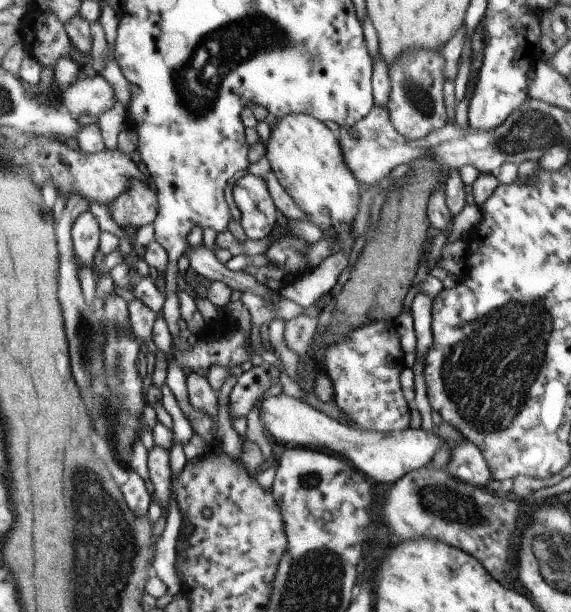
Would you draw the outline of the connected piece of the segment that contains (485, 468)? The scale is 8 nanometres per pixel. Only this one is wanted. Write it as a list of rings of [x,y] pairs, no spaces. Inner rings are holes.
[[[463,438],[449,451],[450,461],[445,468],[452,477],[483,488],[493,479],[490,464],[474,442]]]

